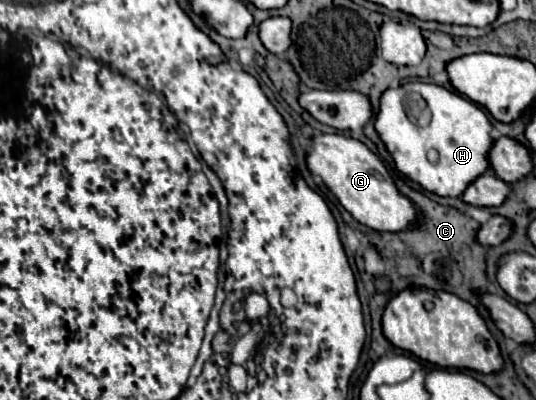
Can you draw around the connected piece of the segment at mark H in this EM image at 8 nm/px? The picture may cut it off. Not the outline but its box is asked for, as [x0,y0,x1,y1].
[375,83,495,197]

